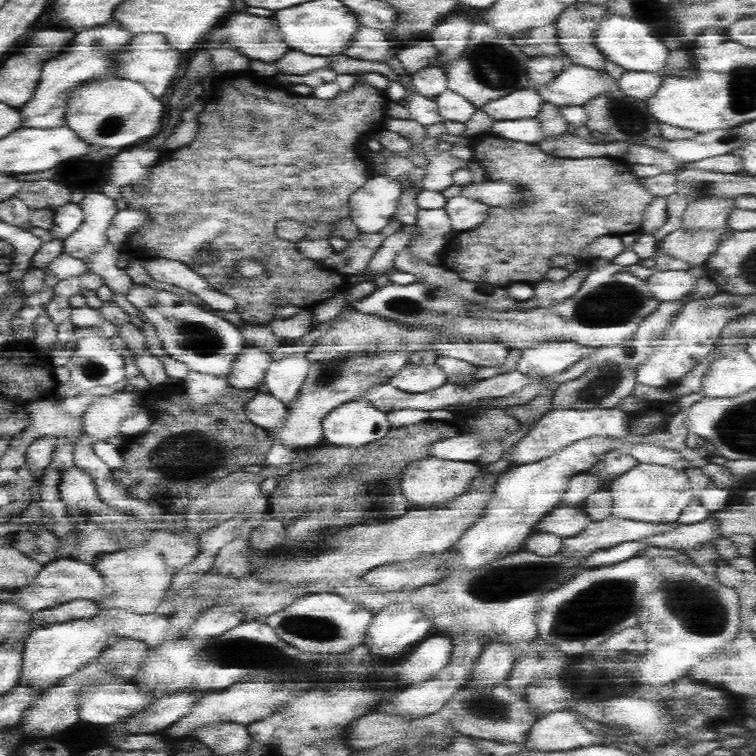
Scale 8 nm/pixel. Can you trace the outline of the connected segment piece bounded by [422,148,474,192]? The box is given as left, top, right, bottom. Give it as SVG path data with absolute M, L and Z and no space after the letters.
M430 148L424 152L428 156L428 170L426 176L422 180L424 190L430 192L444 192L454 184L454 174L458 170L472 170L474 162L472 160L462 160L462 158L454 158L450 156L450 152L438 152L436 148Z

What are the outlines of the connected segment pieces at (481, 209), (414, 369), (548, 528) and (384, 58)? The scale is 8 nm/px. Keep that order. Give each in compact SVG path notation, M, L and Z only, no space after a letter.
M456 196L456 198L448 200L446 212L452 218L454 234L458 234L458 232L474 230L480 224L484 224L484 220L490 216L490 206L486 206L478 200Z
M406 364L394 378L390 378L390 382L400 388L402 392L410 392L410 394L422 394L422 392L432 392L446 382L448 376L446 372L442 372L436 364L432 366L410 366Z
M560 504L554 512L544 516L544 520L540 520L536 530L572 538L572 536L578 536L580 532L584 532L590 522L592 520L586 516L582 506L562 506Z
M362 26L356 34L354 40L350 44L348 50L344 50L346 56L350 58L362 58L362 60L378 60L378 62L386 62L396 56L398 52L394 52L394 48L390 46L390 36L384 30L376 30L376 28L368 28Z

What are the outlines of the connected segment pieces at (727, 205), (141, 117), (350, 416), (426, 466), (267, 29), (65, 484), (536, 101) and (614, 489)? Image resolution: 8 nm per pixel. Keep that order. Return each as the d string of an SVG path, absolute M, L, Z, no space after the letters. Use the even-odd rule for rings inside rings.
M702 198L688 204L682 230L724 230L730 214L736 210L736 198Z
M104 78L82 84L70 92L66 102L66 126L88 144L124 148L154 136L164 118L164 104L142 84L122 78Z
M348 402L322 418L324 442L336 448L364 446L384 438L394 426L388 420L388 412L374 408L368 402Z
M424 458L418 462L408 464L402 476L402 492L410 500L412 508L440 508L456 500L468 492L470 482L480 474L478 462L454 462L454 460L438 460L438 458ZM418 504L418 506L416 506Z
M232 14L222 24L224 44L242 50L240 54L258 60L276 60L288 52L272 18L250 14Z
M76 466L66 470L66 472L62 472L60 494L62 494L62 500L66 502L66 508L72 510L72 512L80 510L86 516L110 514L112 512L112 508L106 506L104 500L100 500L98 490L96 490L96 486L92 482L92 476L82 472Z
M536 88L530 90L518 90L510 96L504 96L500 100L484 104L482 112L490 114L498 120L520 120L520 118L536 118L544 106L544 100L536 92Z
M636 464L626 474L614 478L608 484L608 490L614 498L614 516L628 518L628 520L642 520L642 522L674 522L678 520L680 512L694 500L694 490L690 486L690 476L682 470L662 466L662 464Z

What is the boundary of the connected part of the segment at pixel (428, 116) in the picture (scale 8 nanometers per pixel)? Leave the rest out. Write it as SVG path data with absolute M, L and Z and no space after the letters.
M404 74L400 76L400 84L406 86L406 90L410 92L408 94L408 110L410 110L410 120L416 120L424 126L434 126L434 124L444 124L444 116L440 114L440 108L436 104L434 98L428 98L428 96L422 96L418 94L414 88L412 88L412 78L410 74Z

